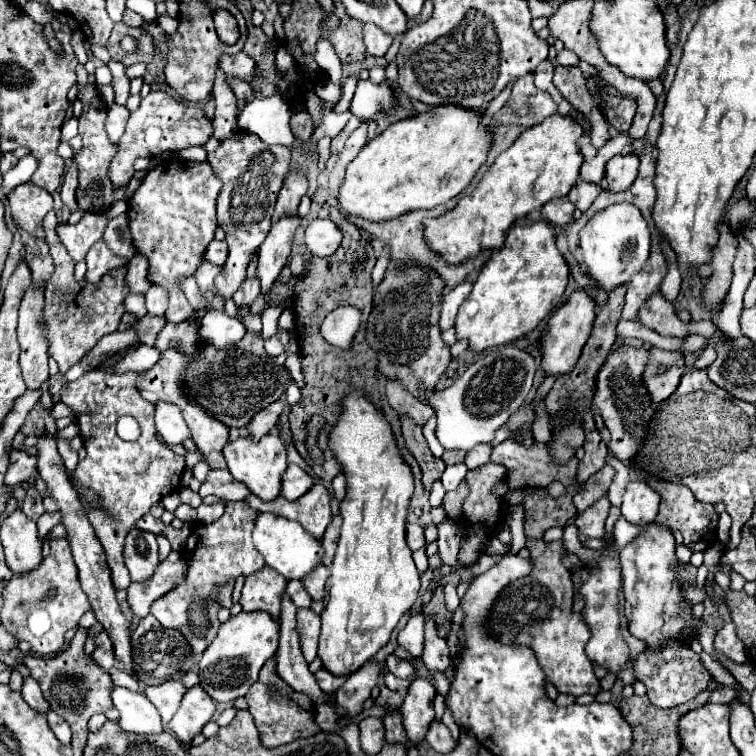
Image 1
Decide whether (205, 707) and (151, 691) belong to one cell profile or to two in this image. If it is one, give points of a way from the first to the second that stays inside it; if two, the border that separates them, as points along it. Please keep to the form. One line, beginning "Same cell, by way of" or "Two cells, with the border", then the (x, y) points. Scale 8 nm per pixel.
Two cells, with the border (167, 728), (170, 720), (178, 711), (187, 689)

